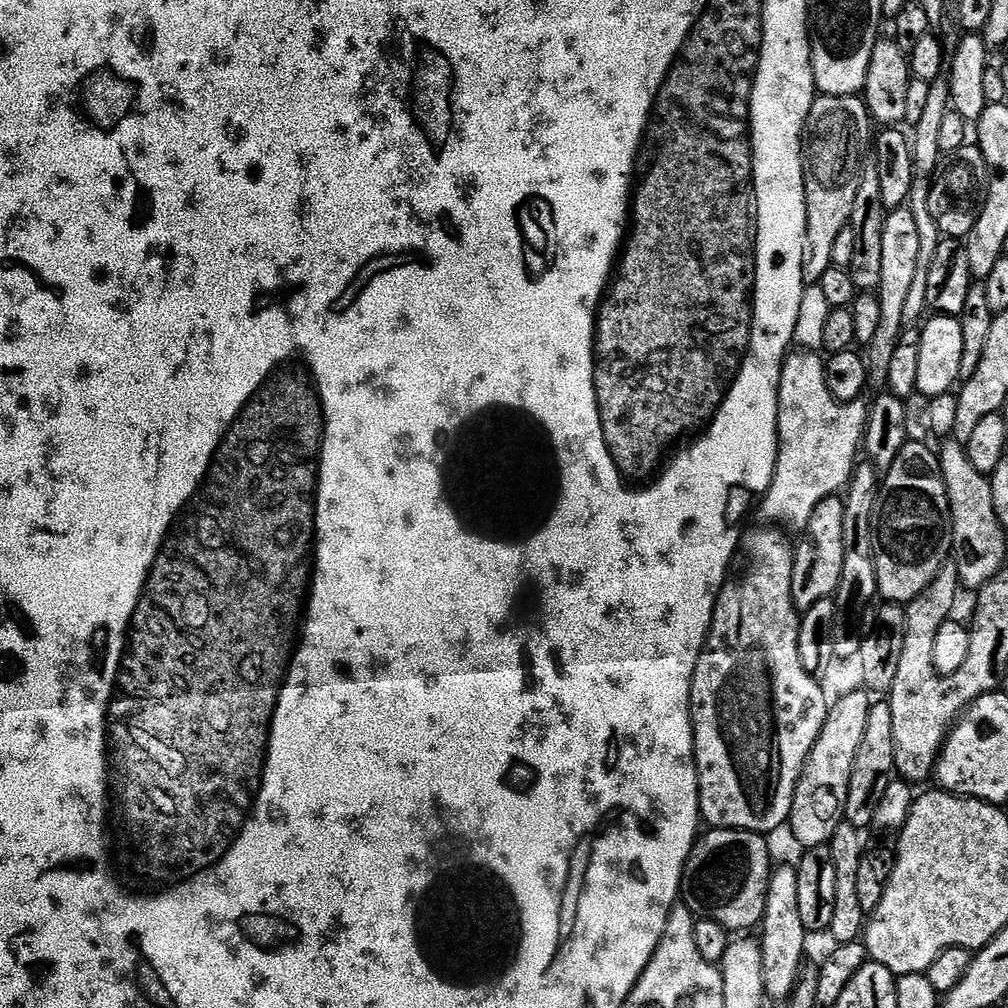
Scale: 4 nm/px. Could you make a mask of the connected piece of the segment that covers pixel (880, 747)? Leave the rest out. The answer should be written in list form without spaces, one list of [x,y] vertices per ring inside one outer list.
[[[886,702],[873,703],[868,709],[862,746],[858,746],[858,754],[854,754],[854,770],[850,770],[850,790],[844,807],[844,820],[861,830],[871,829],[874,810],[878,802],[882,802],[882,794],[886,794],[886,786],[894,778],[895,772],[892,711]]]

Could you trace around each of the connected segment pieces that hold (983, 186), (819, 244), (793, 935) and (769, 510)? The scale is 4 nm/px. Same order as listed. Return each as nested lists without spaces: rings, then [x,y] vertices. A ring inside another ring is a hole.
[[[969,142],[958,150],[947,153],[931,177],[928,189],[930,214],[934,214],[934,222],[941,237],[964,240],[970,234],[970,230],[974,230],[974,222],[978,222],[987,193],[988,167],[979,144]]]
[[[817,95],[810,106],[808,121],[804,127],[804,193],[806,194],[806,218],[808,239],[804,246],[802,278],[805,285],[818,284],[828,268],[833,267],[834,241],[844,228],[849,227],[852,211],[856,208],[856,195],[860,192],[860,167],[864,164],[864,143],[873,135],[874,121],[859,95]]]
[[[784,864],[775,869],[768,880],[766,889],[768,897],[762,901],[764,918],[758,932],[760,949],[762,950],[762,978],[765,983],[772,983],[776,975],[786,975],[789,981],[796,981],[802,971],[804,958],[804,939],[806,933],[802,926],[802,914],[798,914],[798,878],[793,865]]]
[[[796,350],[785,359],[784,367],[780,370],[780,405],[776,419],[776,473],[772,476],[772,485],[762,497],[764,516],[768,520],[807,525],[818,502],[828,496],[837,495],[851,480],[858,463],[856,448],[858,452],[864,439],[869,405],[863,399],[849,404],[835,400],[826,386],[825,361],[819,360],[820,358],[815,352]]]

